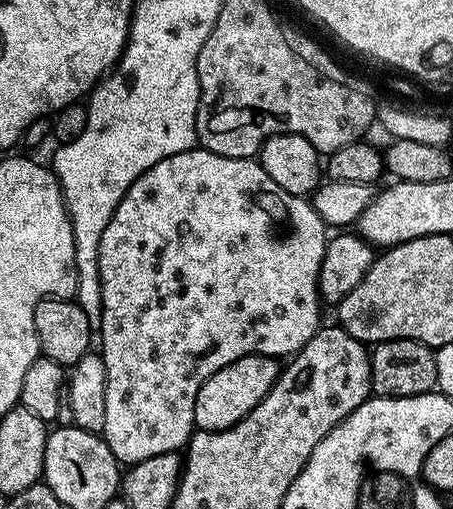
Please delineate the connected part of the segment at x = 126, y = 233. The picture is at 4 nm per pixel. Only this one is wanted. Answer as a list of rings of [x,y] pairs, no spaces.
[[[205,149],[185,151],[184,153],[176,153],[172,157],[164,157],[164,161],[152,165],[152,169],[145,171],[130,186],[128,193],[124,193],[124,197],[120,201],[116,213],[112,213],[112,221],[108,221],[108,229],[104,229],[104,233],[100,237],[100,253],[98,254],[98,272],[100,273],[100,289],[102,290],[102,326],[100,328],[102,348],[100,348],[100,354],[104,361],[104,369],[106,370],[104,425],[100,434],[105,439],[108,449],[112,449],[112,453],[118,458],[119,464],[133,465],[144,461],[148,457],[156,457],[160,453],[168,453],[169,451],[178,451],[179,449],[185,448],[186,444],[190,442],[191,435],[196,430],[194,426],[196,393],[200,393],[204,381],[208,381],[208,377],[212,377],[220,369],[224,369],[228,365],[240,361],[240,357],[248,357],[249,355],[272,355],[275,357],[283,357],[282,355],[286,355],[285,357],[293,357],[298,354],[300,349],[304,349],[304,345],[308,345],[308,341],[312,341],[312,337],[324,323],[324,319],[322,319],[322,307],[324,308],[324,303],[318,293],[318,274],[326,256],[327,242],[328,228],[326,222],[320,217],[320,213],[316,213],[313,202],[309,198],[301,195],[293,195],[284,189],[280,189],[280,185],[276,185],[276,181],[272,181],[272,177],[268,177],[268,173],[264,173],[262,164],[258,162],[257,158],[237,159],[236,157],[224,157],[223,155],[217,155]]]

